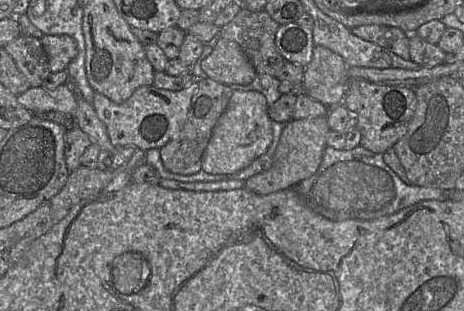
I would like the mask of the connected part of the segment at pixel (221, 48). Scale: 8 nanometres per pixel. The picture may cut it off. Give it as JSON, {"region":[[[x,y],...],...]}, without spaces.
{"region":[[[219,38],[211,53],[201,61],[207,77],[224,85],[251,83],[256,75],[254,66],[234,41]]]}

